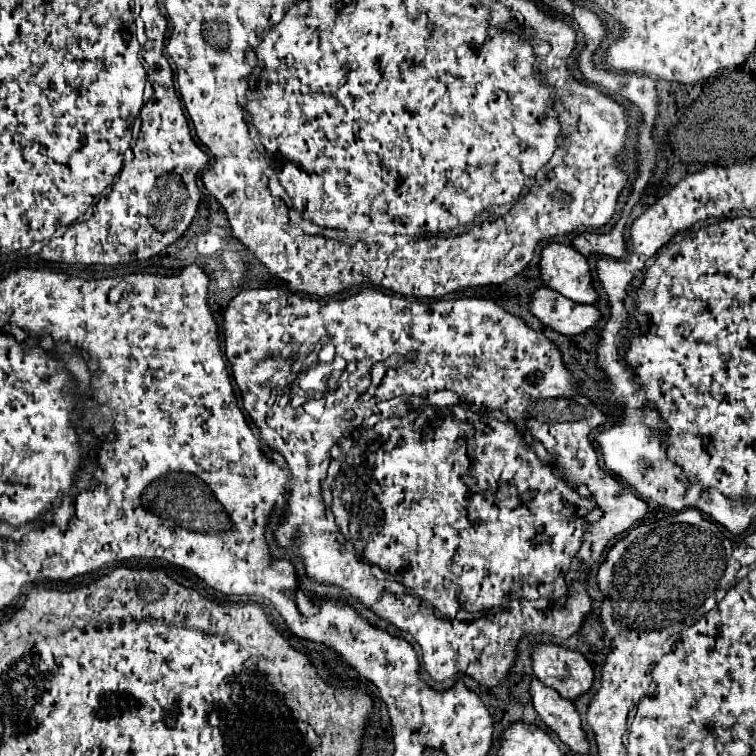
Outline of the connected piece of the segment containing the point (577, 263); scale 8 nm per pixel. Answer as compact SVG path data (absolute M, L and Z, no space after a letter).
M557 242L547 244L541 250L539 272L541 280L549 288L557 290L559 294L575 302L593 304L597 300L597 294L591 286L591 272L587 260L571 246Z

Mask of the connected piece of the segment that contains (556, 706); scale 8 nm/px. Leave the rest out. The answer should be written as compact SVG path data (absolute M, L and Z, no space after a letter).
M539 678L531 680L529 688L533 696L533 706L539 714L539 718L551 728L563 744L567 744L573 752L587 754L589 744L585 740L585 730L581 728L579 714L571 700L565 700L563 696L557 696L557 690L541 684Z

